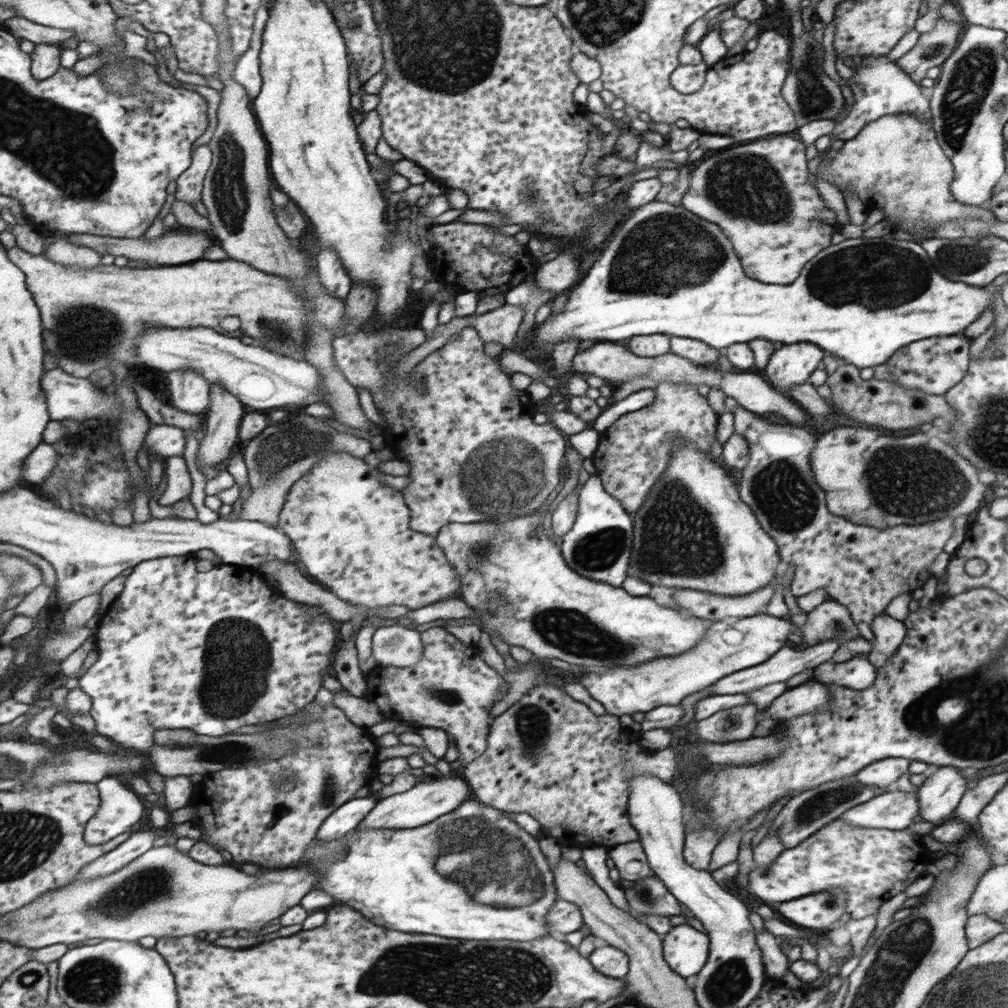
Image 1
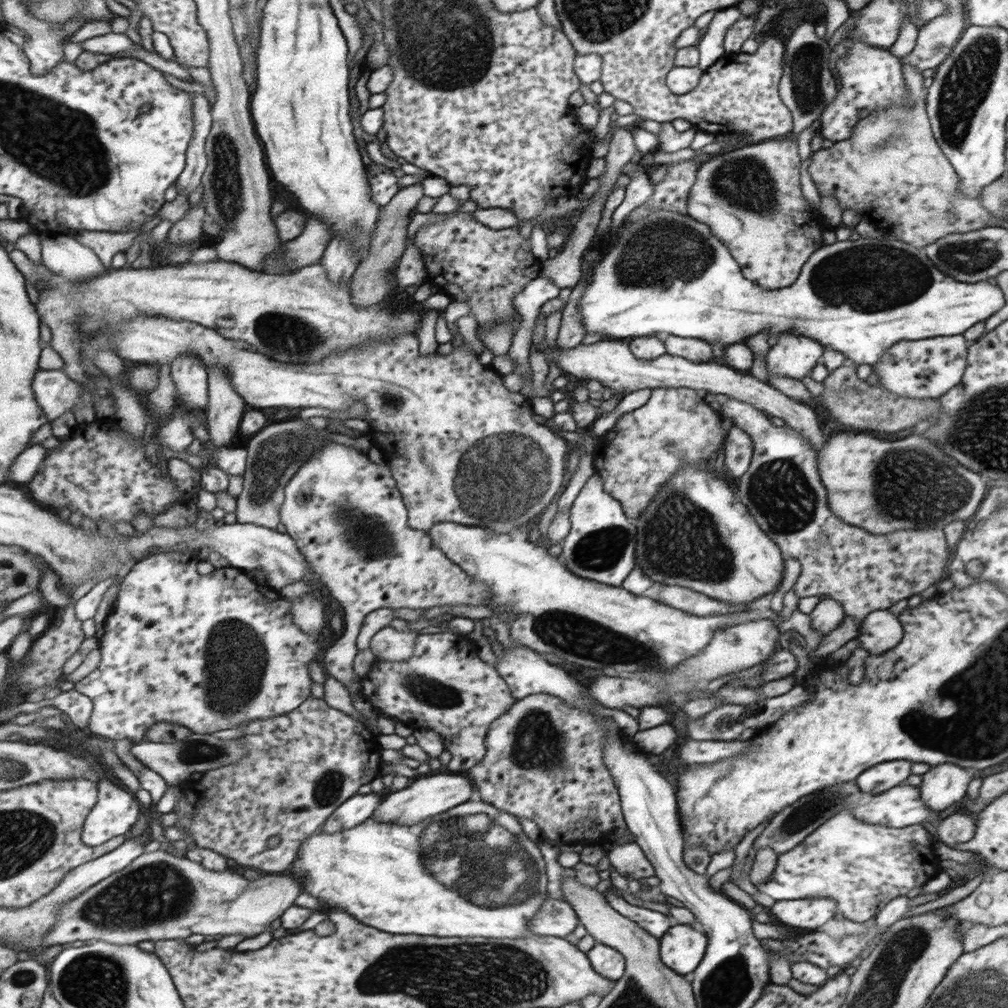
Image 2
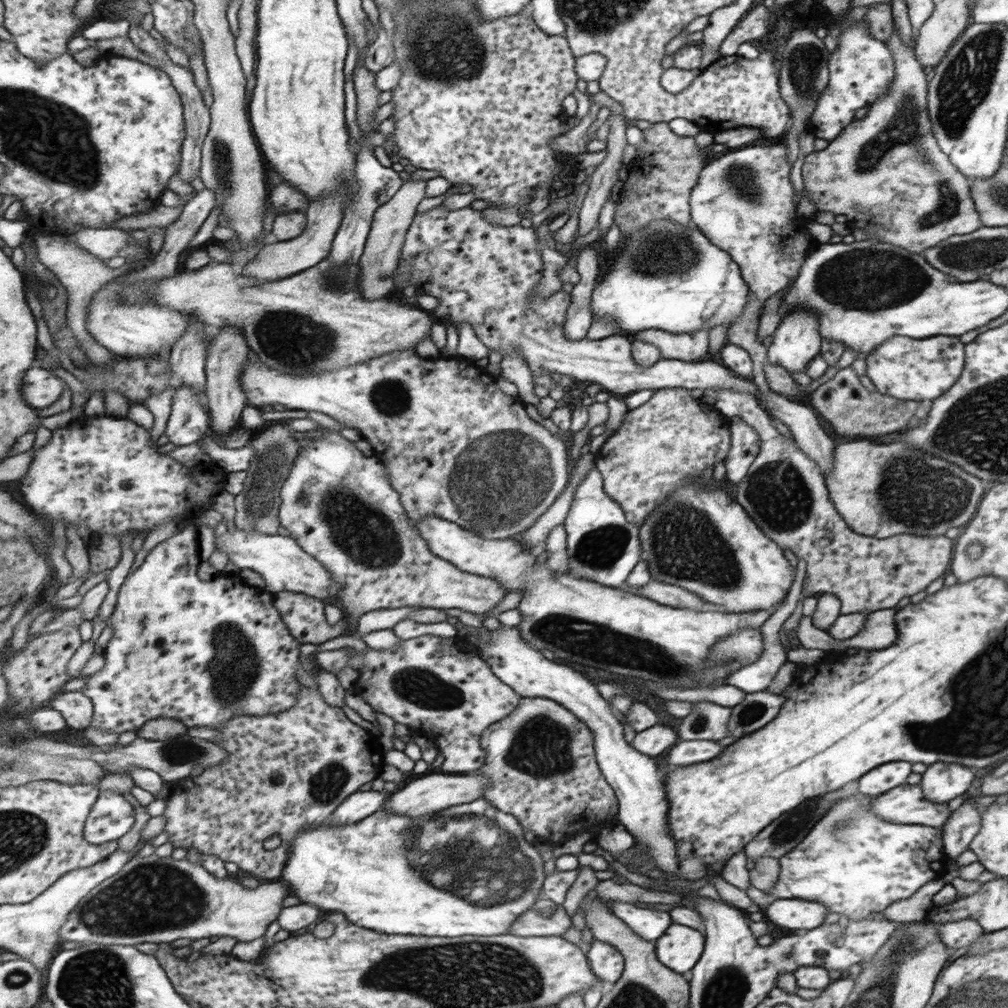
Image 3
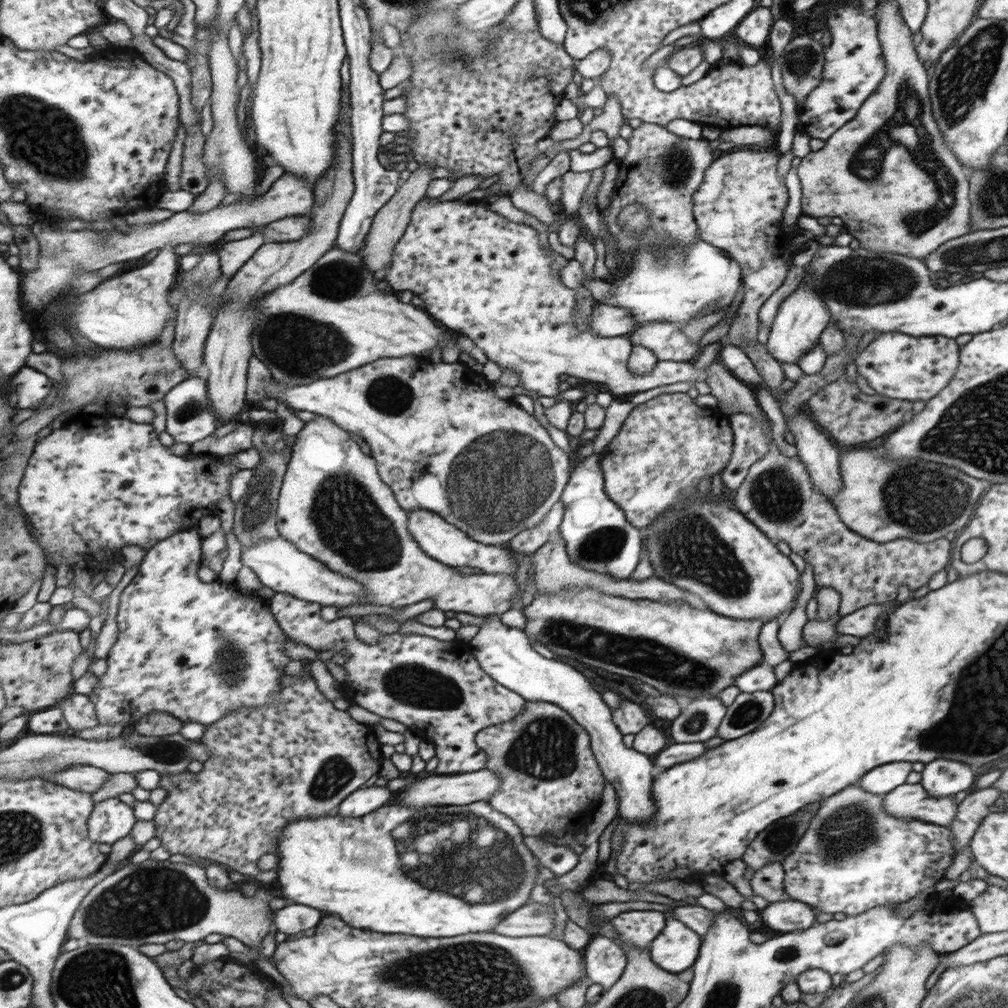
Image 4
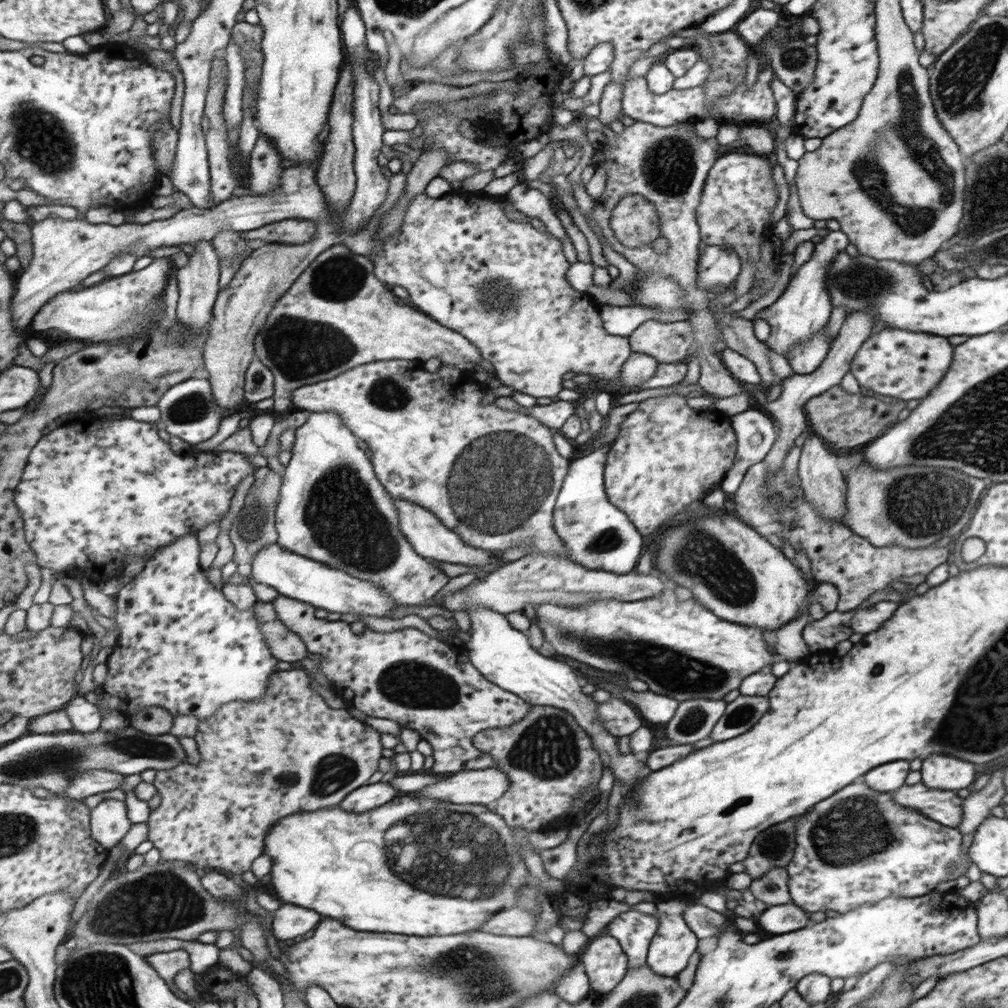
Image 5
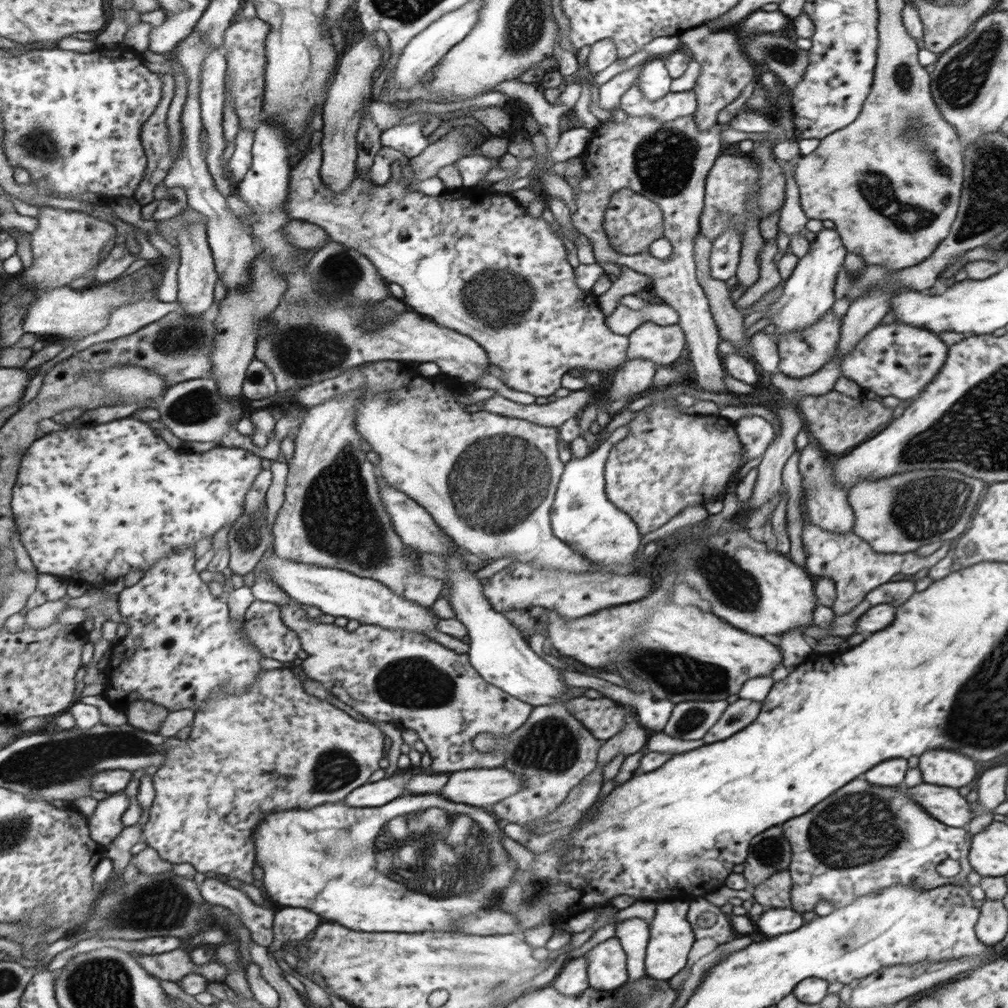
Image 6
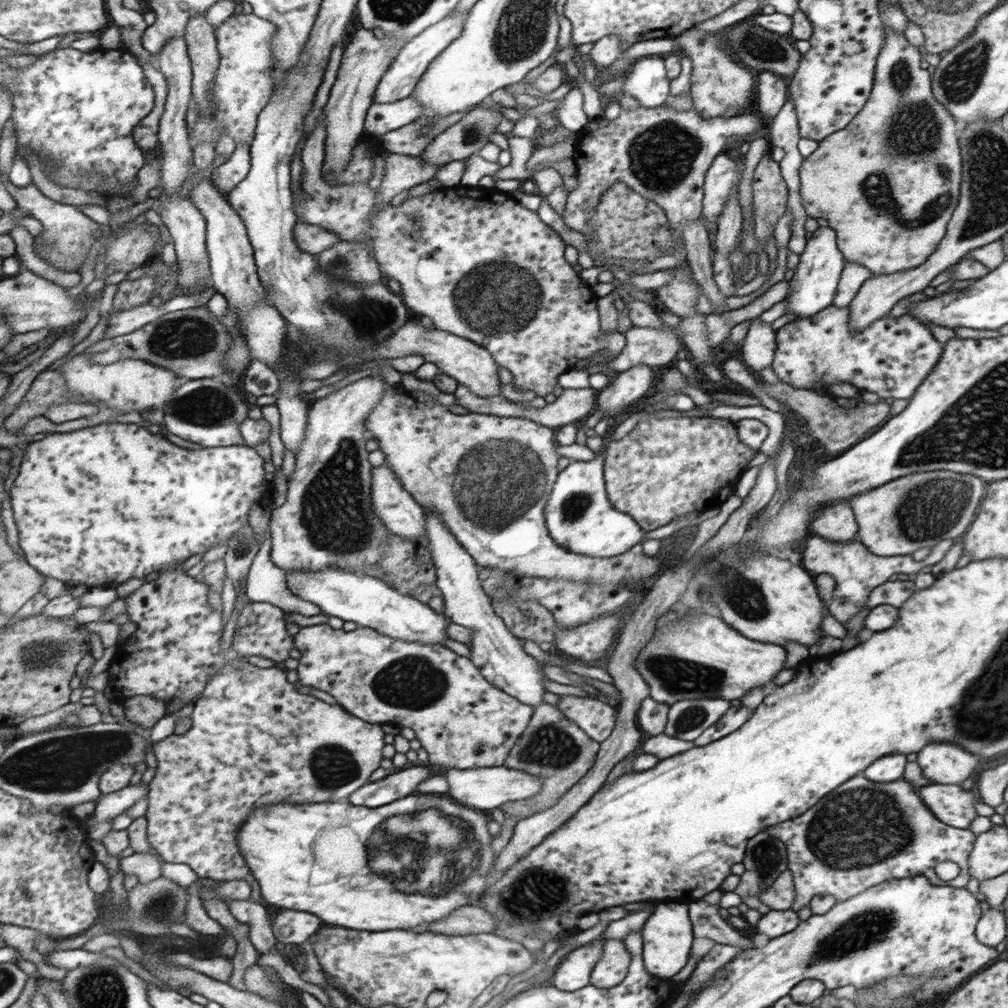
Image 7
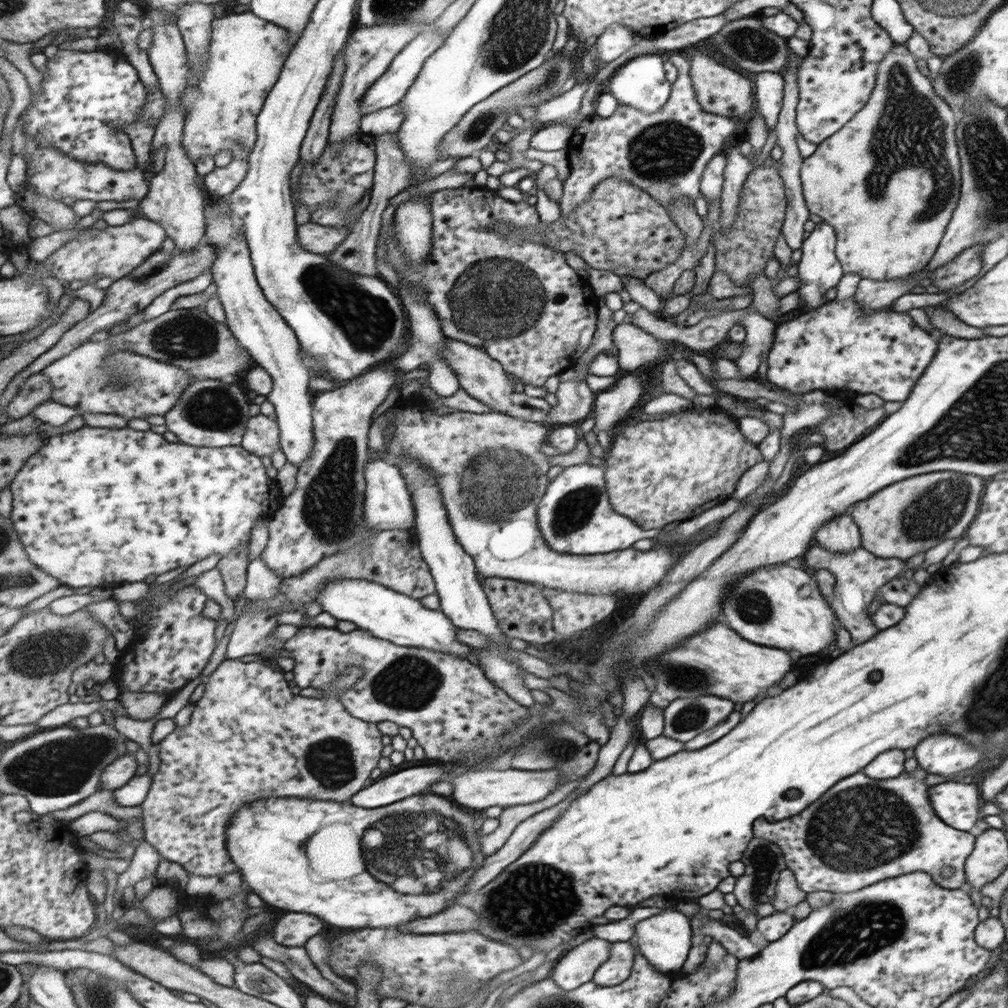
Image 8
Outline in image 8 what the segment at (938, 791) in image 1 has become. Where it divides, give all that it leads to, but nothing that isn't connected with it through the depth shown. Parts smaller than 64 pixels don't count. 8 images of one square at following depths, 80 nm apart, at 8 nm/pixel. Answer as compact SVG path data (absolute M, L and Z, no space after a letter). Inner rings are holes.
M939 733L925 737L913 748L916 764L925 772L941 776L953 776L981 760L981 749L959 735Z

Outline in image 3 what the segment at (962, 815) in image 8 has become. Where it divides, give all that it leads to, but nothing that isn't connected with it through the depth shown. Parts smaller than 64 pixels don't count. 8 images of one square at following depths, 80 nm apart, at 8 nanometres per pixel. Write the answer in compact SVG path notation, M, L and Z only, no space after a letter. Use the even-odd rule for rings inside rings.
M906 782L872 797L870 809L885 822L943 827L950 815L947 804L929 802L918 784Z

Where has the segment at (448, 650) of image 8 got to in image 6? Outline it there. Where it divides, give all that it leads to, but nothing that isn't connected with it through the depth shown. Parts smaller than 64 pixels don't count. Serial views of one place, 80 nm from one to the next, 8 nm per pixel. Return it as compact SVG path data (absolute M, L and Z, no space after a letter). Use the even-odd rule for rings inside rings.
M272 553L271 558L261 561L254 572L245 575L239 582L251 587L259 571L267 571L280 587L301 605L318 606L325 614L334 617L344 616L349 620L357 620L363 625L371 624L387 630L408 630L425 634L428 630L436 628L439 619L437 616L431 616L421 603L397 594L385 583L353 574L352 571L287 560Z

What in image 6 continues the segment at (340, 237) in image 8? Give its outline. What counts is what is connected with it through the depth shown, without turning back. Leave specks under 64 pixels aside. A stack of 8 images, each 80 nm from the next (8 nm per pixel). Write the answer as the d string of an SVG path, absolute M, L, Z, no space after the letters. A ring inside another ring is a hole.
M291 220L283 234L285 240L301 250L324 249L331 242L329 234L321 226L306 221Z

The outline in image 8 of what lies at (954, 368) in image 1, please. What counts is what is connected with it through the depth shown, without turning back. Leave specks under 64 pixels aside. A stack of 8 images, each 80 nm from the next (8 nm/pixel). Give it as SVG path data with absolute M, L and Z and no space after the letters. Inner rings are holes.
M854 297L844 298L843 300L833 299L832 301L823 303L819 308L813 310L813 312L812 310L801 312L800 315L777 324L774 330L774 336L775 338L771 350L767 352L765 358L765 378L770 381L772 385L783 388L793 394L802 394L813 390L827 392L833 390L833 388L837 388L837 390L849 391L852 395L875 394L875 396L879 396L884 402L903 402L911 392L912 386L919 380L921 373L925 370L927 364L931 362L931 358L933 358L933 355L937 350L937 340L913 323L911 317L909 317L907 313L895 312L889 308L864 313L857 302L855 302Z

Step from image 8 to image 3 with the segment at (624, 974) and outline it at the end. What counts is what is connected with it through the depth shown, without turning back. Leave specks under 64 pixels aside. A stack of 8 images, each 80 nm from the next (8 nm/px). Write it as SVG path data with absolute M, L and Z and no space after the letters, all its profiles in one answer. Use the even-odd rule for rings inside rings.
M595 939L586 947L589 966L598 980L613 983L619 980L624 960L616 947Z

